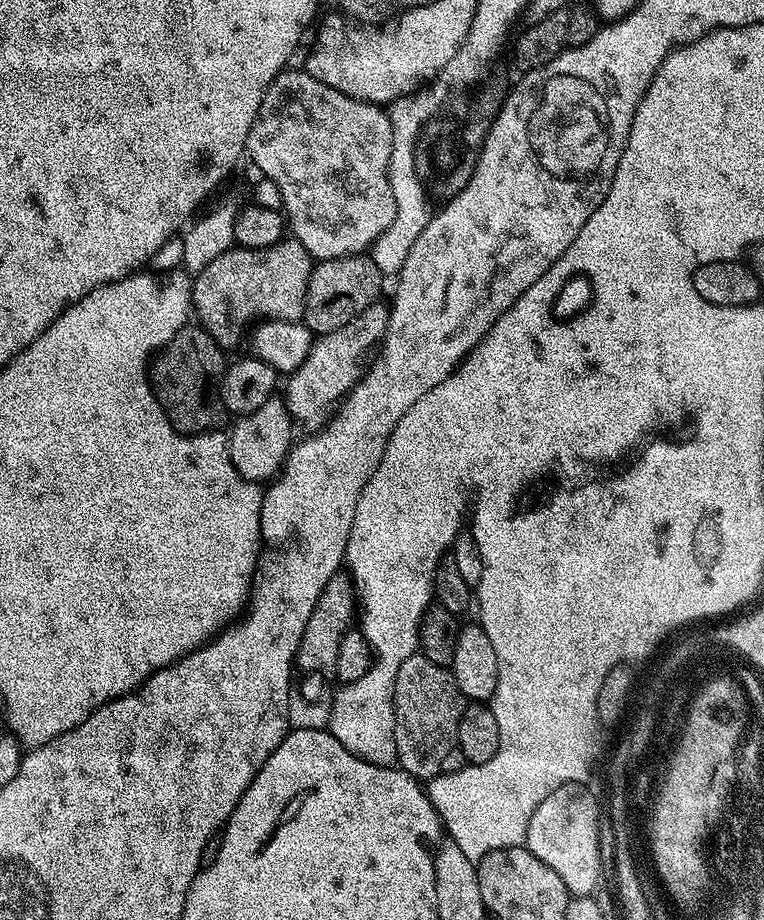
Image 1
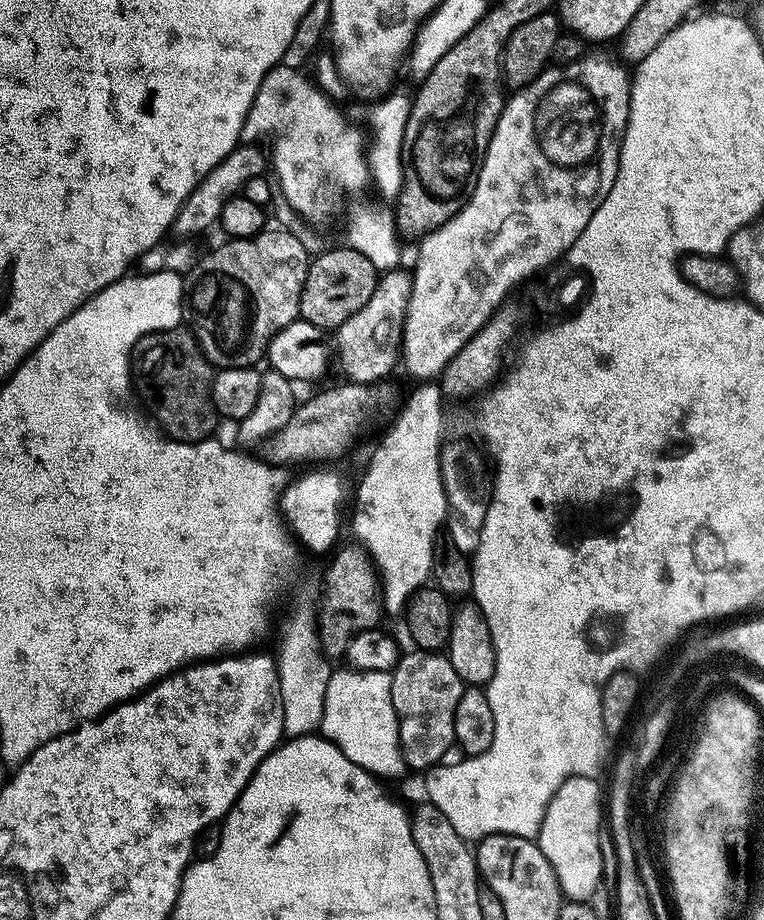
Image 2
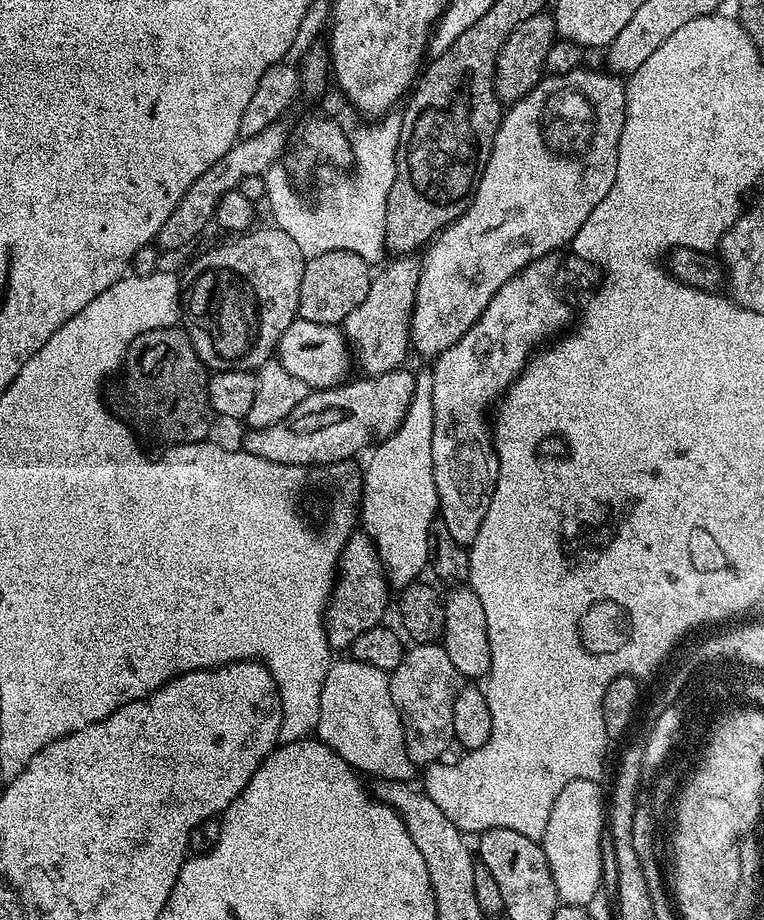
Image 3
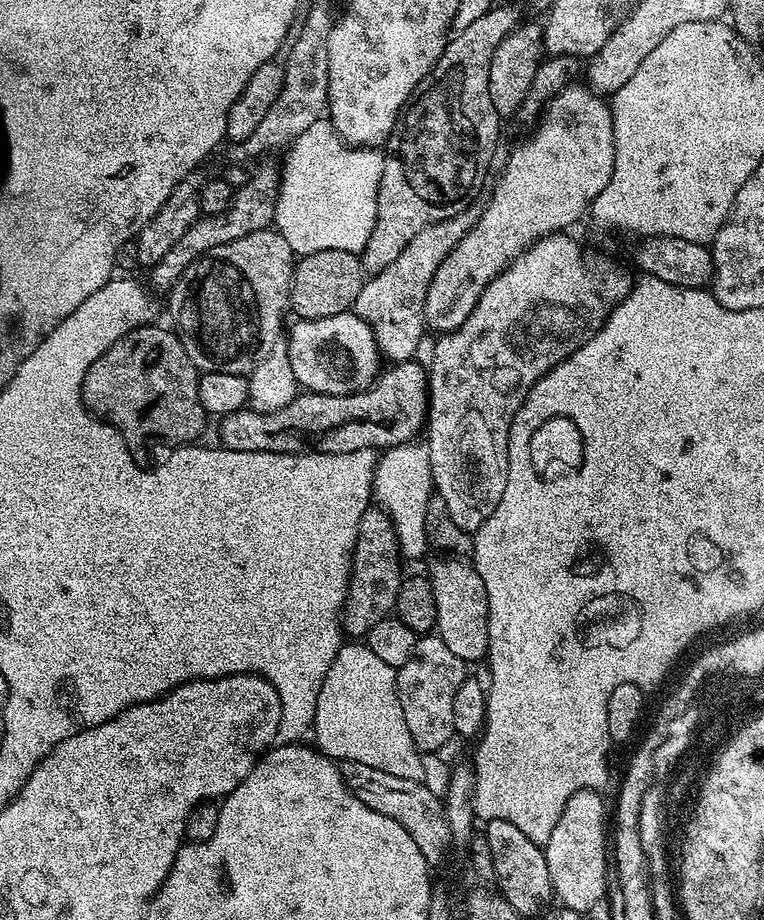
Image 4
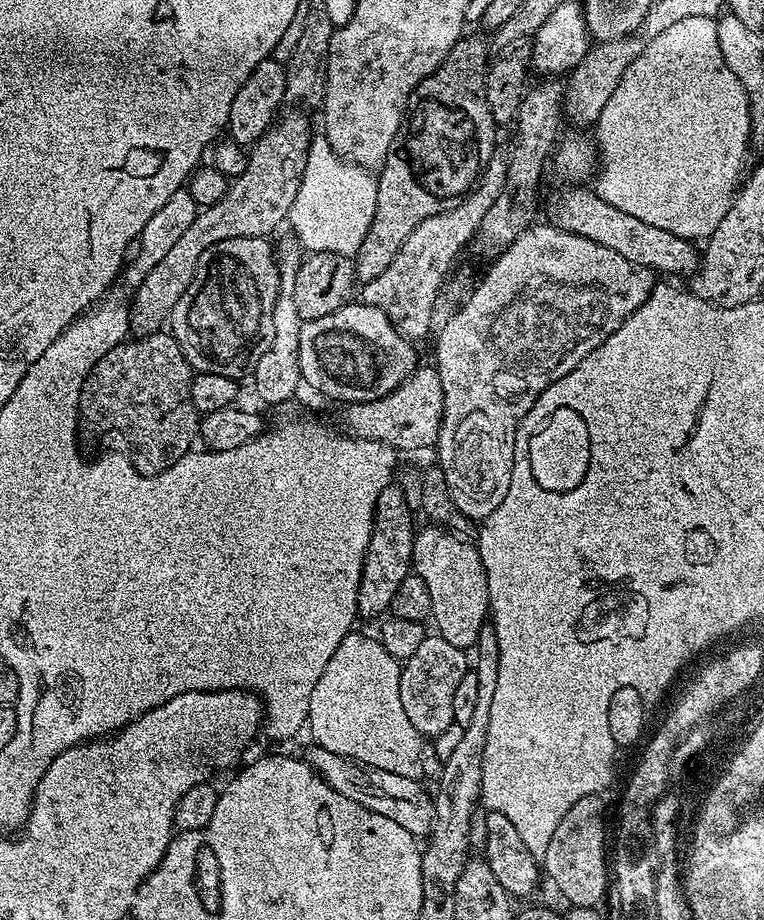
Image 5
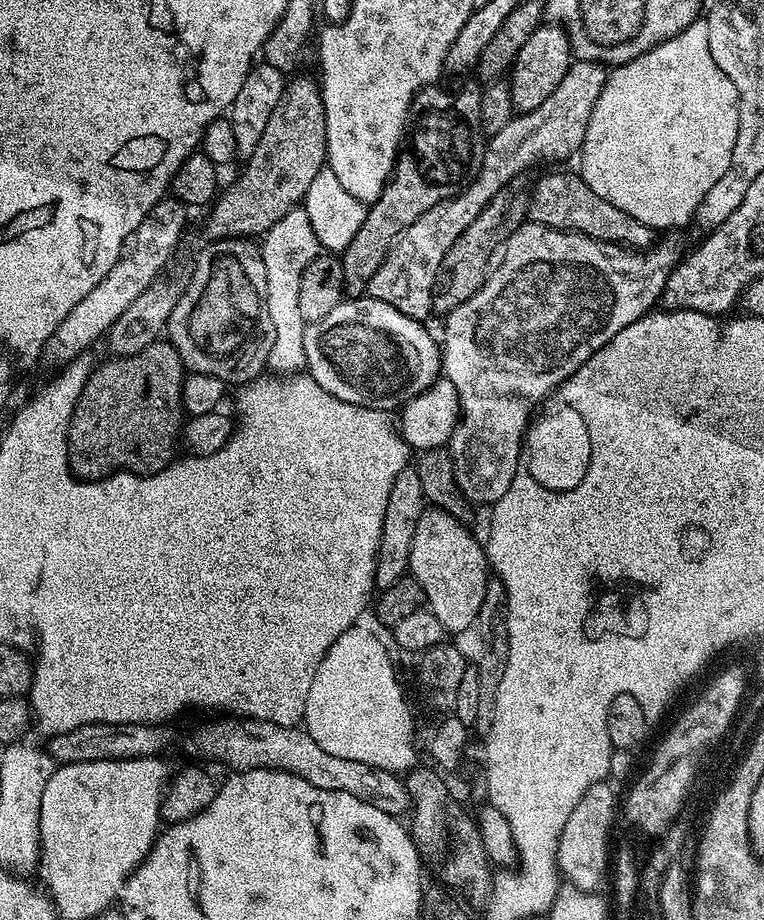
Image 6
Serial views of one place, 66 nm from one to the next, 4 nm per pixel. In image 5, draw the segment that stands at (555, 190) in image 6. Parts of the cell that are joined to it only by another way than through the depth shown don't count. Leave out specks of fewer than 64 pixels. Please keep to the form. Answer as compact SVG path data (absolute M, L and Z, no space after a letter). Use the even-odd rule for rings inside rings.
M568 187L572 188L558 189L548 204L546 220L555 228L590 238L590 242L598 242L598 246L606 246L614 250L614 254L622 254L626 262L634 262L639 268L648 268L653 274L673 272L676 276L688 278L699 267L701 253L692 245L695 243L689 237L650 226L650 222L641 222L638 218L623 213L616 206L610 206L610 202L603 200L591 187Z

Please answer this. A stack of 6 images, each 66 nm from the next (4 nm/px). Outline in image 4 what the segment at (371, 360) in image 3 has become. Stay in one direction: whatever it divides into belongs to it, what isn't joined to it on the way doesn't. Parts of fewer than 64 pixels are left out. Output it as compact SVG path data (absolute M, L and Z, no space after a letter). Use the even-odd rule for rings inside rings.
M473 202L466 210L454 214L454 218L446 218L442 222L428 224L406 245L406 250L386 266L386 270L369 275L364 281L362 290L358 294L354 305L357 316L366 321L374 330L376 341L381 353L389 356L389 361L399 362L410 360L417 355L420 348L420 339L426 333L424 307L426 294L438 266L462 242L462 238L478 222L482 208L479 203Z

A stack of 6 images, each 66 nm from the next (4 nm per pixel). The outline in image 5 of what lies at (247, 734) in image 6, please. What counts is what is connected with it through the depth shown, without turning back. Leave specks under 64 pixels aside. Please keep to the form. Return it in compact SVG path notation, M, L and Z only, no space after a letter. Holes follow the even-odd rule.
M317 746L310 748L306 753L308 765L323 778L326 786L330 786L330 790L338 790L342 798L350 798L350 802L374 814L382 814L390 818L390 822L398 822L398 826L402 826L402 830L406 830L411 836L424 838L431 833L432 824L436 820L436 805L433 793L429 789L427 792L420 780L404 778L393 774L392 771L380 770L367 765L366 762L330 753L329 750Z

